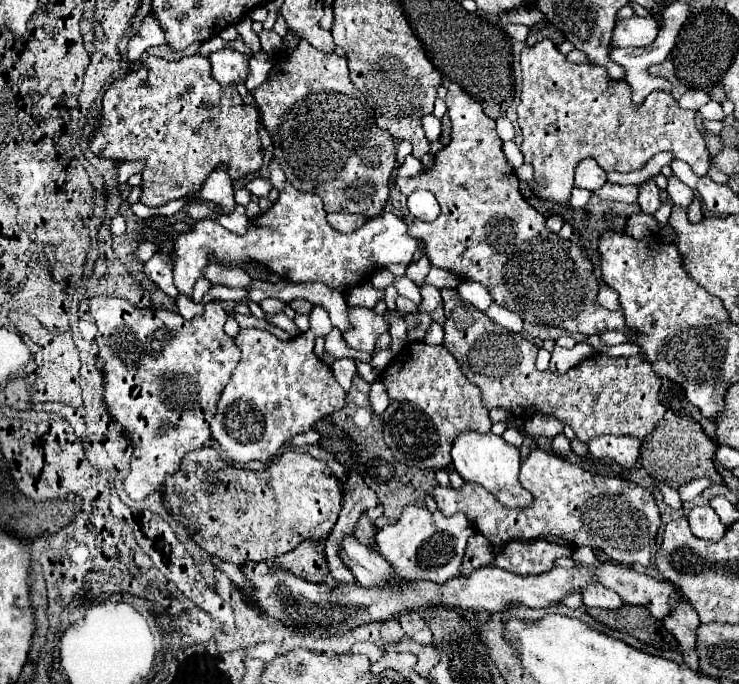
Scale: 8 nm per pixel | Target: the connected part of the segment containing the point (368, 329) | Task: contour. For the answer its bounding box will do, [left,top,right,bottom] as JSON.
[342,306,404,352]

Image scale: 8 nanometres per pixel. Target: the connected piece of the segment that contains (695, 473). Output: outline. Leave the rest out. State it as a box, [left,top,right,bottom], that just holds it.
[640,410,722,488]

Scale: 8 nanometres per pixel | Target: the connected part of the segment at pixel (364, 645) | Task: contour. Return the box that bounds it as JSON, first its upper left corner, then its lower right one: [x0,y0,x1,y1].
[352,642,386,662]

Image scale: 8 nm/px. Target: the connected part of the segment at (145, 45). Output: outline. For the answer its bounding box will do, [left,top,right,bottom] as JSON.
[126,14,166,62]

